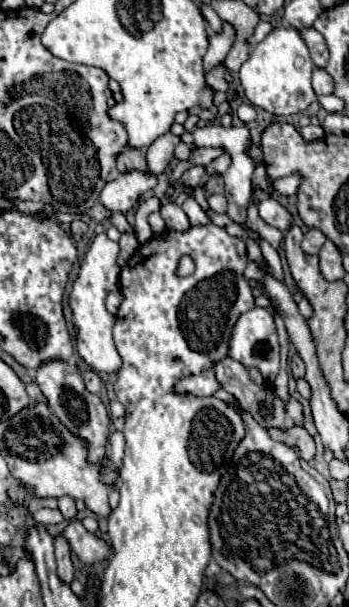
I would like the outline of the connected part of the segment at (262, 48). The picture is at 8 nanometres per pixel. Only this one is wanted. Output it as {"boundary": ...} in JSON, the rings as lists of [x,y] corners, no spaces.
{"boundary":[[[275,27],[259,45],[251,49],[249,59],[239,71],[239,77],[247,99],[255,107],[261,107],[273,115],[293,115],[305,111],[313,101],[317,101],[317,95],[311,87],[311,71],[313,61],[297,29]]]}

